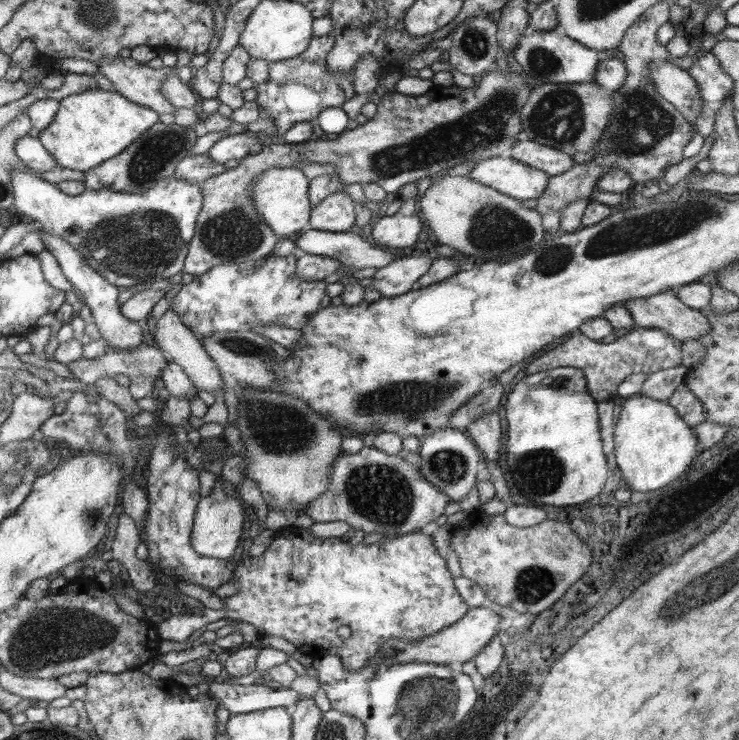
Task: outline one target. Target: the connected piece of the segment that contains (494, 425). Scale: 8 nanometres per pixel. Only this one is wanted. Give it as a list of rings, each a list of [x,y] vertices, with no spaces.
[[[496,410],[488,411],[488,414],[476,418],[472,423],[468,424],[464,430],[476,442],[477,447],[482,451],[482,455],[486,456],[486,464],[498,465],[498,450],[500,450],[500,436],[502,436],[502,428],[500,428],[500,416]]]

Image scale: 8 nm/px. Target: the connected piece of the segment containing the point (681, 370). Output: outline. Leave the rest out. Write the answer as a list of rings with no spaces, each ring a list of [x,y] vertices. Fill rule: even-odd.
[[[681,365],[676,368],[664,369],[655,373],[650,373],[639,392],[642,396],[654,398],[654,400],[667,401],[674,391],[684,382],[688,368]]]

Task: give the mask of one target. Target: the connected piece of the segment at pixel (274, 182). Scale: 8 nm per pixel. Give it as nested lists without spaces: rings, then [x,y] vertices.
[[[270,168],[260,174],[251,187],[255,210],[278,237],[294,238],[312,228],[313,206],[309,198],[310,180],[298,168]]]

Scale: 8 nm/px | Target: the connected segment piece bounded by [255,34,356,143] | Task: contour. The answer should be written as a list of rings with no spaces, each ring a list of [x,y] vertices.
[[[330,34],[326,36],[313,37],[310,42],[309,50],[306,50],[305,54],[298,56],[294,59],[286,59],[278,62],[269,63],[268,80],[266,82],[256,85],[257,96],[255,101],[260,109],[261,117],[268,117],[275,125],[276,134],[270,135],[260,133],[260,136],[265,136],[265,142],[279,142],[282,140],[282,135],[290,128],[296,126],[301,122],[316,122],[318,114],[324,110],[324,108],[340,108],[346,100],[350,100],[352,96],[356,96],[354,92],[354,76],[340,76],[340,72],[333,72],[329,68],[327,58],[329,58],[329,52],[333,50],[334,38],[330,38]]]

